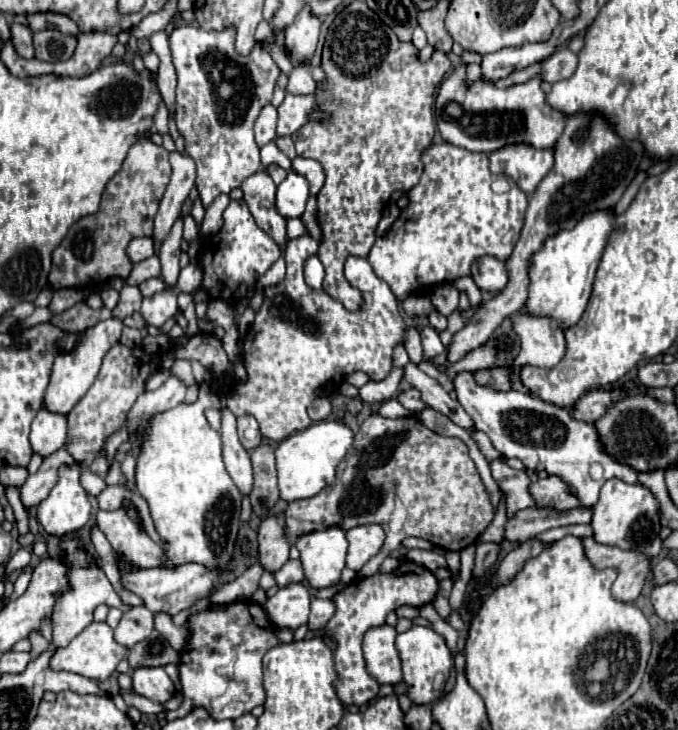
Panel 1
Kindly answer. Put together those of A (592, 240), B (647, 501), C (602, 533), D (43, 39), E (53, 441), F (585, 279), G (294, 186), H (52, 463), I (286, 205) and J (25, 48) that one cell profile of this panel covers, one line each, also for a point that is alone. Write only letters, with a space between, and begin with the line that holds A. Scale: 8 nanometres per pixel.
A F
B C
D
E
G I
H
J

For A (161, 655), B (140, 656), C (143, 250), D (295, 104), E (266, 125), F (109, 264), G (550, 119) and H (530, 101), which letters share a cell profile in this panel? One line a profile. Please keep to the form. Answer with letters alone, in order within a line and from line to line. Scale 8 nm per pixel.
A B
C
D
E
F
G H

